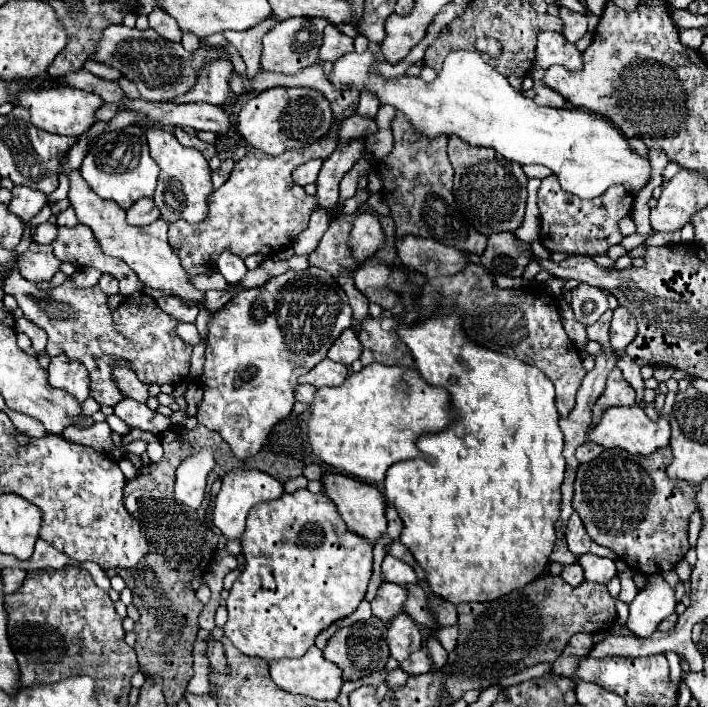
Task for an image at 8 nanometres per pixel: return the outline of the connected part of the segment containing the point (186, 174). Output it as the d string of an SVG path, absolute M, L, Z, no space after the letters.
M147 129L147 143L153 161L161 167L157 191L153 195L155 205L161 211L161 219L175 223L179 219L187 223L199 223L207 217L207 197L213 191L211 169L205 157L191 147L183 147L169 129Z

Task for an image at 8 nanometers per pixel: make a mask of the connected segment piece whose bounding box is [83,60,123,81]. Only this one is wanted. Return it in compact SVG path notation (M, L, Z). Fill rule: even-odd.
M92 60L87 61L83 69L93 73L94 75L97 75L98 77L101 77L107 80L112 80L112 81L117 81L123 76L119 70L114 68L109 68L103 64L94 62Z

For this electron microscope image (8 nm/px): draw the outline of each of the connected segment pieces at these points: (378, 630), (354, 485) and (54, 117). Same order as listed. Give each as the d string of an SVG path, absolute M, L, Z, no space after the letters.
M371 617L369 621L357 621L349 627L339 629L327 643L323 651L325 659L339 665L343 669L343 681L355 681L361 679L379 667L385 667L389 659L389 647L387 647L387 625L385 621Z
M331 471L323 473L321 483L323 483L323 493L337 505L337 511L341 513L347 527L353 533L365 537L369 543L375 543L381 537L381 533L387 529L385 499L379 493L379 489L369 485L369 483L361 483L357 479L351 479L351 477L341 475L341 473L331 473Z
M19 81L19 93L15 93L17 97L17 105L23 105L29 109L31 113L31 123L43 131L49 133L57 133L57 135L83 135L87 133L95 119L95 111L103 105L103 99L97 97L95 93L89 91L81 91L81 89L73 89L73 87L43 87L39 91L33 91L29 87L25 87Z

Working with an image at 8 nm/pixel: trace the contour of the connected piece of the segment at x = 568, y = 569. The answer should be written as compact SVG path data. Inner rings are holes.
M575 563L575 565L565 565L561 577L563 577L569 585L573 585L573 587L579 585L579 583L583 583L583 579L585 579L585 577L583 577L583 571L581 571L581 565L577 565L577 563Z

